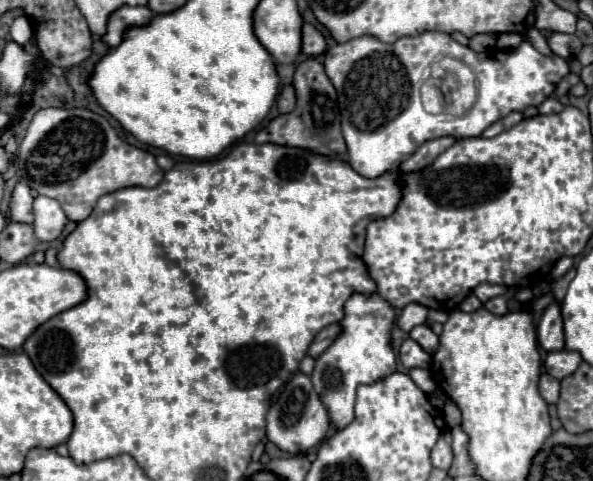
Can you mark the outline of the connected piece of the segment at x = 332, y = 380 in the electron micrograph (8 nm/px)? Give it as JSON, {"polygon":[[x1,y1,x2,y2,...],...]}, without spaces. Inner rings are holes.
{"polygon":[[352,294,344,306,346,334,334,340,334,346,316,358,316,368,312,372,312,384,322,404,328,410,330,422,336,428,344,428,354,420,354,400,356,388,360,384,374,384,390,376,396,370,396,356,390,348,390,328,394,324,394,308,378,294,362,296]]}

